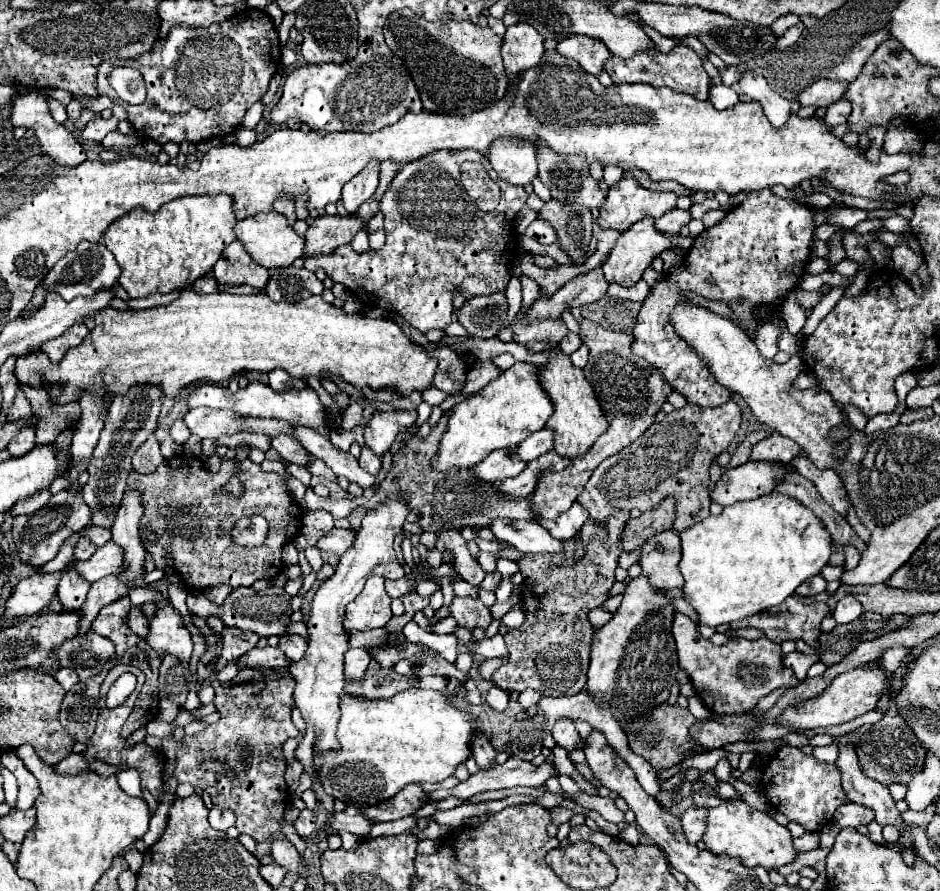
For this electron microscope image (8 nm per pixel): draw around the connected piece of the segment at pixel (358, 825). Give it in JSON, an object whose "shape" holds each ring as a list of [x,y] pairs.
{"shape":[[[348,804],[346,810],[334,812],[332,820],[326,824],[326,830],[346,830],[346,832],[352,832],[352,834],[364,838],[370,832],[370,826],[372,826],[372,822],[364,820],[364,816],[360,816],[358,808]]]}

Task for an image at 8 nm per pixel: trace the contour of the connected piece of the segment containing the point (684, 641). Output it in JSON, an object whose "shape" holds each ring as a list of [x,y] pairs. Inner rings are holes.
{"shape":[[[674,612],[672,634],[676,640],[680,668],[688,672],[688,676],[692,678],[696,696],[700,696],[704,706],[714,714],[740,716],[748,710],[754,710],[762,696],[782,686],[790,688],[800,684],[792,670],[782,668],[780,644],[774,644],[768,638],[760,638],[760,640],[734,638],[726,646],[714,646],[710,640],[698,636],[696,624],[686,614],[680,614],[680,612]]]}

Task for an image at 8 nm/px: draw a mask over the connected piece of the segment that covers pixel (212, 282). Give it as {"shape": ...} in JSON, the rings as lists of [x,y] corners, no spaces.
{"shape":[[[202,276],[192,284],[192,288],[196,288],[196,292],[218,292],[218,282],[214,276]]]}

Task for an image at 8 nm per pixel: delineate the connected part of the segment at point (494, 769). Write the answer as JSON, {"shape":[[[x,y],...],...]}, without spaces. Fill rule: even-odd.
{"shape":[[[510,756],[504,764],[492,764],[490,768],[480,768],[466,782],[460,782],[452,790],[434,790],[426,796],[426,804],[436,804],[446,796],[456,796],[460,800],[470,800],[472,796],[486,790],[504,790],[514,786],[542,786],[550,776],[558,776],[552,764],[532,766],[516,756]]]}

